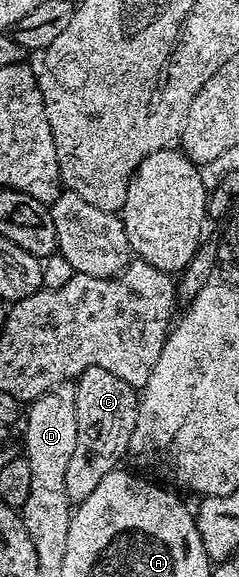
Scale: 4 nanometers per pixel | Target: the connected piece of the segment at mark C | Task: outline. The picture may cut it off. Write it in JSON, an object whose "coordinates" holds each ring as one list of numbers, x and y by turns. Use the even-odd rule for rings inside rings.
{"coordinates":[[91,366,83,370,76,381,77,393,75,394,75,406,77,407,77,437,75,438,75,450,71,454,71,462,67,462,67,494,70,501,80,502,107,478,120,464,121,459,126,459,131,442,131,434,135,434,135,422,137,421,137,405,139,403,138,389,132,388,119,374,111,374,103,366]]}

